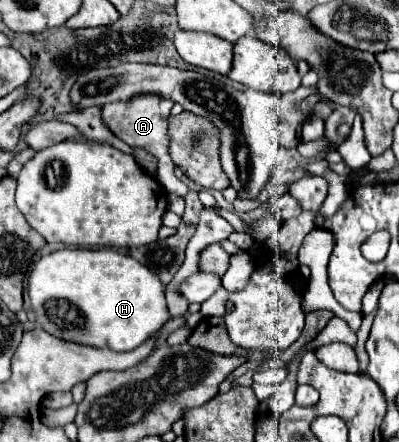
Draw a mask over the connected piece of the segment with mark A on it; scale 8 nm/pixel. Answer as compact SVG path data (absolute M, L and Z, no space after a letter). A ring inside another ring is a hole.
M137 94L133 96L129 102L113 102L113 104L105 104L101 108L101 118L103 124L117 136L121 138L125 144L129 144L131 148L141 148L145 152L149 152L151 156L157 158L159 162L159 182L165 186L167 192L175 192L179 196L187 196L189 188L175 178L173 174L173 160L169 158L169 132L167 132L167 118L169 112L173 108L173 100L163 98L159 94Z

